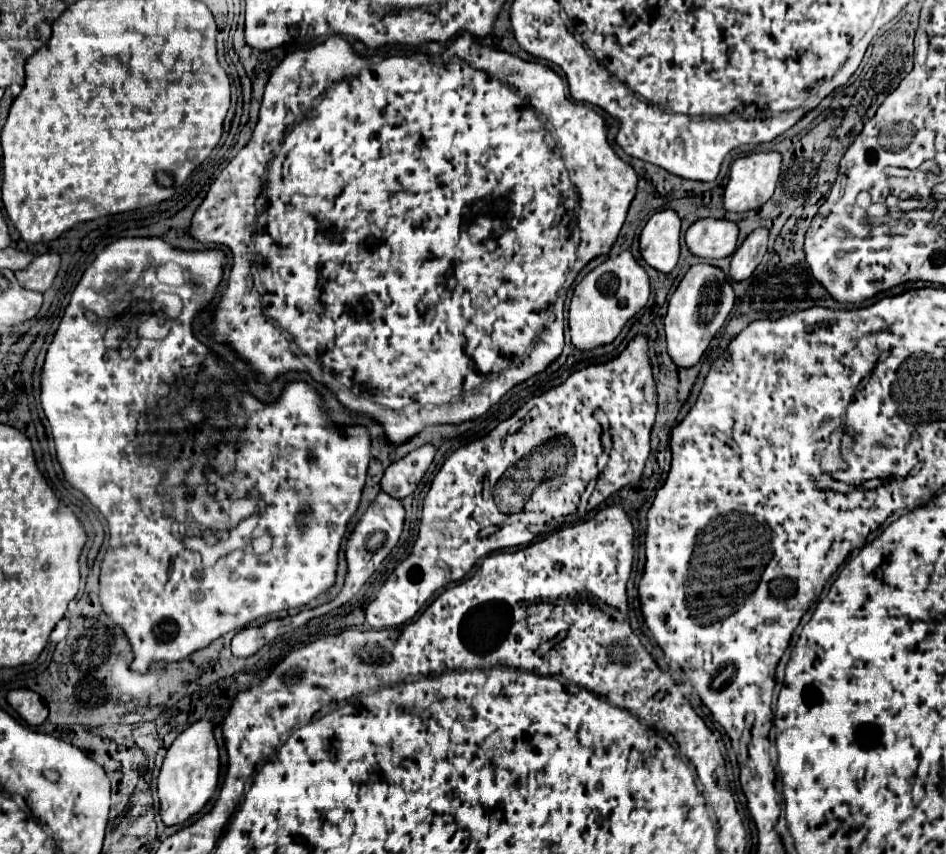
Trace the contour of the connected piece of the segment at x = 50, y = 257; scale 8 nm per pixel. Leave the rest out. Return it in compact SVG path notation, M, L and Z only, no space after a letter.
M43 253L43 255L37 255L33 263L29 263L29 267L17 271L15 277L21 283L21 287L45 293L51 287L59 271L59 265L61 265L61 259L57 253Z

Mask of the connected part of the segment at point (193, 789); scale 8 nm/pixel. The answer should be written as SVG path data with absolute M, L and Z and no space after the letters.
M201 719L187 727L167 749L163 761L157 793L161 803L161 819L165 825L177 825L203 809L203 805L213 797L219 783L219 745L213 735L213 723Z

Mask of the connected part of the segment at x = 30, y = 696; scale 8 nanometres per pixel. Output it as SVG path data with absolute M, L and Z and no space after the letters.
M13 689L7 693L7 701L29 725L41 725L47 719L45 701L31 689Z

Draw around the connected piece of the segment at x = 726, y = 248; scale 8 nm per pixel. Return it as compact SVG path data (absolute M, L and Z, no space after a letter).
M697 219L685 233L685 243L699 257L729 257L737 247L739 227L729 219Z

